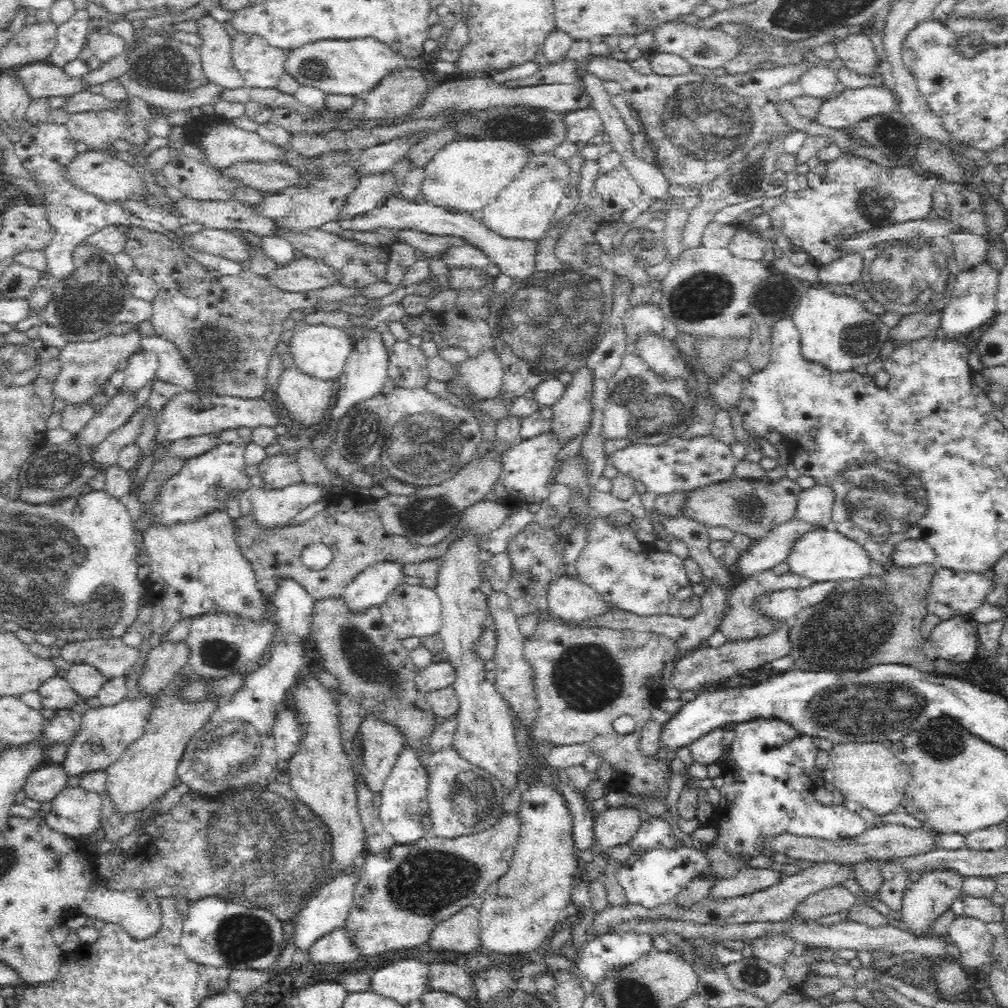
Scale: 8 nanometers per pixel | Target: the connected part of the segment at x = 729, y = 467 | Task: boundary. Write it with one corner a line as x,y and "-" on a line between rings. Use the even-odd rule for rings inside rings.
710,434
687,441
680,437
670,437
656,446
644,443
632,444
612,452
607,459
609,466
612,466
618,473
629,475
635,482
646,485
648,492
654,492
657,495
679,489
697,489
728,481
737,463
729,445
718,442

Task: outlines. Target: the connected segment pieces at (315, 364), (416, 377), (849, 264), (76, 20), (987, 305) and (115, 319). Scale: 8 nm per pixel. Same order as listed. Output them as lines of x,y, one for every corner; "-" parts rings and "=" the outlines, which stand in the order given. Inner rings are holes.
299,323
296,330
293,330
289,338
291,344
291,355
295,365
302,372
318,377
322,380
336,380
342,376
350,356
354,354
354,348
358,346
358,338
348,329
326,326
326,324
=
397,341
389,354
387,377
392,378
396,388
425,388
431,379
427,360
419,347
=
850,253
842,258
836,258
832,263
820,267
819,283
829,285
849,285
859,281
862,270
862,256
=
86,9
76,10
66,22
58,25
58,42
50,53
50,64
63,67
71,60
82,57
80,50
85,46
90,18
=
986,262
969,271
961,271
957,276
952,298
940,311
938,337
945,341
957,340
966,336
981,325
989,324
996,314
995,296
998,288
998,273
990,269
=
82,244
75,248
72,262
74,270
56,285
57,293
42,312
43,322
58,328
66,341
78,342
99,340
112,334
116,326
134,318
123,306
123,296
133,296
124,283
127,276
118,269
111,254

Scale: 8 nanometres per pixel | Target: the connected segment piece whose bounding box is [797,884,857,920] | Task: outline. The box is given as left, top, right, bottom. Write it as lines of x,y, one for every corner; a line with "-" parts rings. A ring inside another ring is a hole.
842,884
810,894
798,904
797,910
801,912
802,916
815,920
821,915
832,915
850,908
856,903
856,897

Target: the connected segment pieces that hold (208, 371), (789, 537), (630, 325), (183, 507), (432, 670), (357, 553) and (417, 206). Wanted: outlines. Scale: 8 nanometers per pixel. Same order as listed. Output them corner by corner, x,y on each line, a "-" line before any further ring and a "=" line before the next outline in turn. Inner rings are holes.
130,226
126,229
122,230
122,234
126,237
124,241
123,252
126,253
132,259
133,265
138,271
140,271
143,275
148,275
154,282
156,283
158,292
157,296
154,300
152,300
152,316
150,316
149,322
152,323
152,327
156,334
160,337
173,342
176,351
181,355
181,358
184,360
186,367
191,371
191,375
194,375
195,384
197,386
194,388
194,391
201,392
202,394
207,395
217,395
217,396
228,396
228,397
237,397
244,399
260,399
267,395
269,395
269,382
268,382
268,364
271,361
271,356
273,354
273,350
275,348
281,348
280,345
280,336
283,332
285,332
283,323
285,319
288,317
288,313
291,312
292,304
297,306
298,308
308,308
312,307
316,304
321,304
325,301
338,301
344,299
348,296
356,296
360,295
362,298
366,298
366,300
374,300
380,299
390,293
392,293
395,289
389,285
387,281
378,281
372,282
370,284
366,284
366,286
346,286
342,283
337,285
329,286
325,289
313,290
310,292
301,292
301,293
293,293
291,295
286,295
286,292
280,288
278,285
274,283
272,280
265,279
261,277
259,274
256,274
254,271
250,270
249,272
241,272
236,276
222,276
219,278
211,277
208,275
207,267
205,267
202,263
198,262
194,258
190,258
182,246
178,243
172,242
172,239
168,238
164,231
156,231
156,230
148,230
146,228
=
797,515
777,527
774,527
766,538
762,538
754,544
737,562
738,573
750,576
754,572
766,568
772,568
780,562
787,560
794,543
807,532
824,528
819,524
808,522
798,518
=
658,304
628,308
622,321
625,327
628,353
633,355
640,352
640,340
648,334
670,341
674,341
679,336
676,326
666,318
=
237,429
222,431
220,433
221,443
216,448
200,456
188,459
186,465
178,473
172,473
170,477
167,477
167,480
162,481
158,492
154,494
151,501
146,501
145,503
144,501
140,501
141,516
145,516
144,519
150,523
150,526
169,527
172,525
178,526
181,524
196,523
198,519
204,519
205,516
213,512
226,512
230,498
238,499
240,496
244,496
244,494
248,498
249,490
253,485
250,483
252,476
246,472
246,468
249,466
246,463
245,457
247,443
238,435
=
441,661
432,663
428,668
419,670
414,676
414,691
420,695
433,694
433,692
452,687
455,672
452,663
=
348,492
329,496
327,507
316,513
311,519
299,525
280,527
278,529
262,531
254,523
251,514
240,516
234,521
237,536
245,556
253,564
257,585
268,599
272,599
276,578
280,574
287,574
297,580
314,600
322,598
339,598
345,586
360,572
377,562
393,562
401,565
420,564
448,554
450,546
466,538
474,540
482,534
497,529
504,521
506,504
498,504
484,499
467,508
461,516
456,528
438,544
427,547
416,545
406,537
390,533
382,524
381,513
373,507
382,498
362,494
362,492
-
311,544
324,544
332,553
332,562
326,568
314,570
308,568
303,561
303,552
=
401,196
390,197
381,207
367,212
364,215
358,215
350,220
339,220
339,225
342,229
350,229
357,231
371,230
376,231
381,228
407,228
408,230
419,230
426,234
434,236
451,236
460,239
464,243
468,243
482,251
490,264
494,264
500,274
510,276
512,282
520,283
521,280
528,278
536,271
536,255
537,255
537,241
507,239
500,236
497,232
490,230
477,217
469,215
468,213
458,213
450,211
444,207
435,207
428,203
418,202
417,200
408,201

